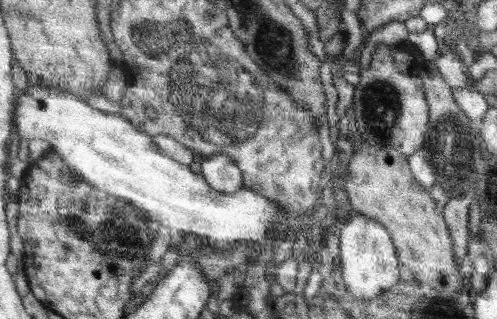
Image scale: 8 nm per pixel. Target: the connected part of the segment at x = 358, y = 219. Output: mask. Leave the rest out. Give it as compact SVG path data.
M354 214L337 229L340 247L340 269L346 289L353 297L373 299L394 287L401 280L401 262L395 255L390 232L378 221Z

